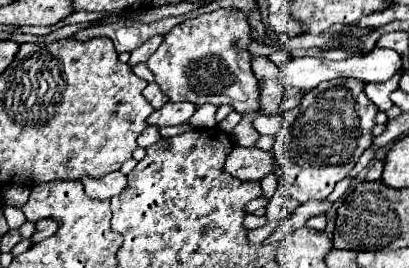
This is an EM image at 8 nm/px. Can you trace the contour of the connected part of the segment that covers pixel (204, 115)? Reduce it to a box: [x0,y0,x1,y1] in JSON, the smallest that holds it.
[189,104,217,128]

